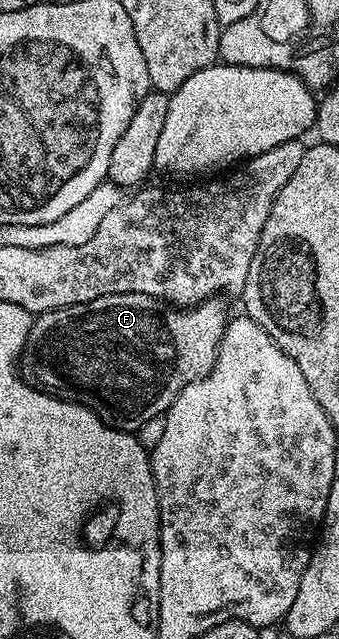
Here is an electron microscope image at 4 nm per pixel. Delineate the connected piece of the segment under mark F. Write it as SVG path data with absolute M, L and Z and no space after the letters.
M121 292L41 313L22 351L22 378L49 396L59 396L62 400L73 400L75 404L91 408L109 428L137 433L148 418L168 411L184 386L204 378L212 370L228 323L226 304L222 300L225 299L211 298L203 304L182 307L148 294Z

